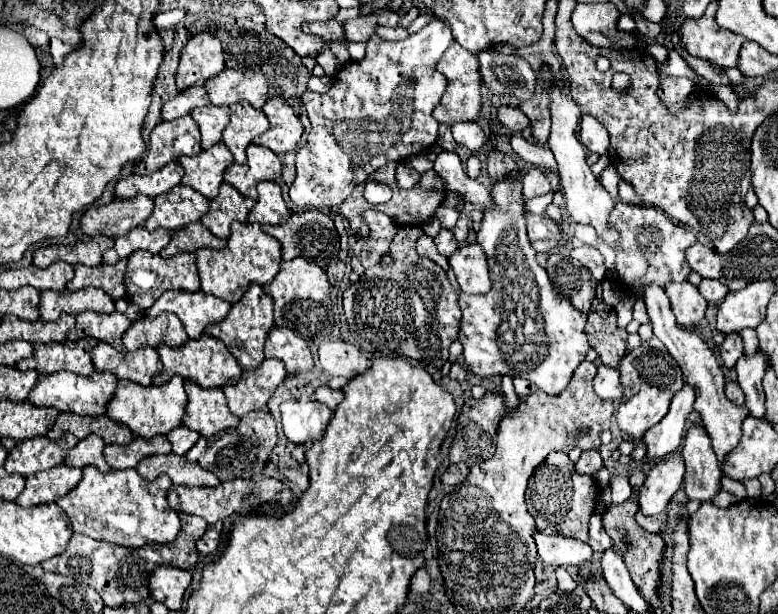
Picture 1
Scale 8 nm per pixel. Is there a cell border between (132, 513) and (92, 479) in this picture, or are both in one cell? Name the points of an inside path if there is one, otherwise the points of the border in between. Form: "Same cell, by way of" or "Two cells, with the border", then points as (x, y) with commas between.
Same cell, by way of (103, 490)

